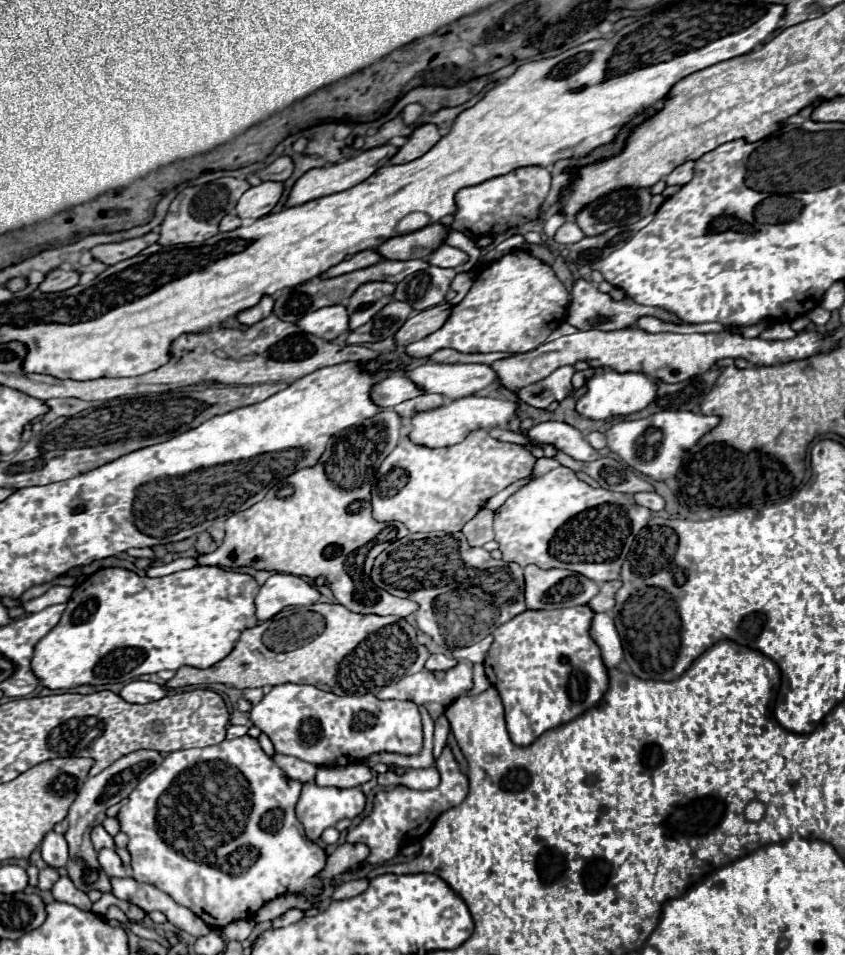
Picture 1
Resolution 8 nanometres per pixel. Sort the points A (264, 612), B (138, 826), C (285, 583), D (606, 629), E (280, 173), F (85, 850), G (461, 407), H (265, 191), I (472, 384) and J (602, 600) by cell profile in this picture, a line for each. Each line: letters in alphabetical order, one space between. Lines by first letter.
A C
B
D
E
F
G
H
I
J

